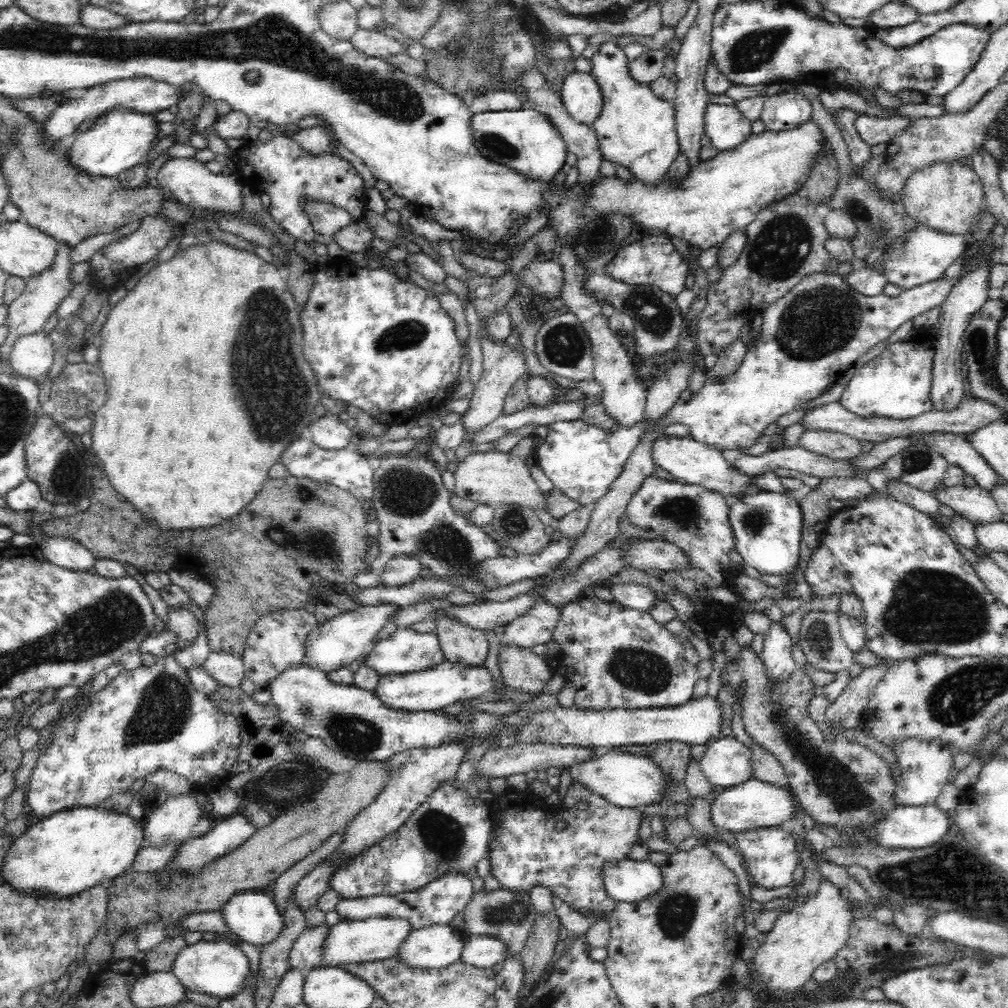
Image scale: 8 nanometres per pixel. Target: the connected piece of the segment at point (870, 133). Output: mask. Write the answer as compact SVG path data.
M885 114L885 117L858 116L855 128L861 139L869 146L887 143L892 137L908 130L913 120L899 115Z

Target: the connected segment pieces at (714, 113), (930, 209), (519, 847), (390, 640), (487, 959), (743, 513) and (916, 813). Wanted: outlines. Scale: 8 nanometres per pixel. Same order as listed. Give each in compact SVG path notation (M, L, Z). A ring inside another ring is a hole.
M708 103L703 122L705 136L717 151L736 148L752 134L751 123L737 111L734 104Z
M938 161L923 169L913 171L901 193L902 203L910 218L921 225L941 233L955 233L968 237L973 232L974 221L986 205L986 196L980 177L970 166L960 166L956 161Z
M573 782L561 799L557 808L550 808L544 802L539 802L534 795L524 791L516 791L508 788L504 794L495 796L487 805L492 809L492 829L486 846L486 855L490 860L490 875L498 882L500 887L512 892L527 892L534 885L544 887L550 891L550 895L558 897L566 902L570 908L576 910L584 917L591 919L590 926L598 918L605 919L613 913L616 901L612 900L604 886L601 870L610 861L620 861L625 857L635 844L639 844L639 832L644 815L634 808L620 808L616 804L609 803L600 795L593 794L584 784ZM586 800L590 806L587 810L577 810L576 802ZM563 820L567 826L558 831L554 827L556 822Z
M398 628L387 638L374 641L371 650L368 650L364 657L363 665L380 677L427 671L445 660L444 653L440 649L439 637L435 633L416 633L407 628Z
M465 935L463 951L458 961L476 968L491 968L496 962L502 962L506 956L506 947L502 941L490 935Z
M760 491L730 502L729 519L736 539L735 557L757 570L769 581L780 581L799 564L803 533L803 516L799 507L800 494Z
M936 805L903 806L890 809L890 820L882 818L866 836L880 846L890 846L898 849L925 849L940 842L950 830L950 819L947 812L940 810Z

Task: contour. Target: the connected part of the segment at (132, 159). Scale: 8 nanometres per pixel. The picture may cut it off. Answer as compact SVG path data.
M116 108L98 117L91 128L87 132L79 132L71 139L68 150L71 164L88 175L110 178L130 170L140 164L142 158L146 158L150 146L153 146L152 140L158 138L159 122L150 113Z

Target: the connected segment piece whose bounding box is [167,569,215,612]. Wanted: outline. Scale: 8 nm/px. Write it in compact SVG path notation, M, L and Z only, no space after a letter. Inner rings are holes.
M173 569L167 574L170 575L171 582L189 596L191 604L195 604L205 612L207 605L213 598L215 585L190 572L177 572L176 569Z

